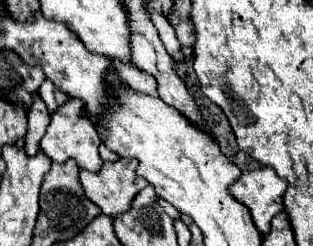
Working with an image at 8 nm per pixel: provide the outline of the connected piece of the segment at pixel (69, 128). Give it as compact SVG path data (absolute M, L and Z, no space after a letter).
M69 99L65 105L61 105L51 115L47 133L41 139L41 149L49 159L53 159L57 163L65 163L69 157L73 157L81 169L89 169L89 171L99 171L103 165L101 157L99 157L99 145L101 145L101 139L93 127L91 119L87 117L87 103L83 103L81 99Z

